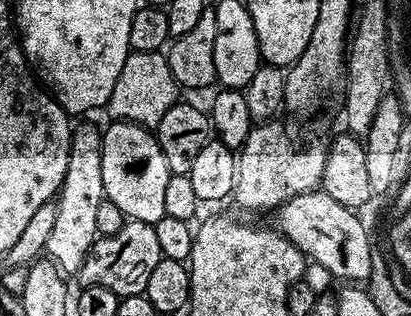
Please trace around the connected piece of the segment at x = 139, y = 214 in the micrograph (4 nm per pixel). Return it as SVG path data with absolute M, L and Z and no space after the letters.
M113 120L112 126L102 133L102 183L104 195L107 200L122 211L125 218L141 221L147 225L156 225L158 219L162 219L166 211L165 192L166 183L170 176L166 155L162 155L162 147L158 147L158 139L151 128L135 125L129 121Z

